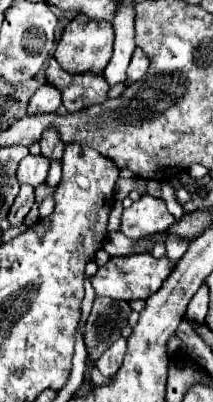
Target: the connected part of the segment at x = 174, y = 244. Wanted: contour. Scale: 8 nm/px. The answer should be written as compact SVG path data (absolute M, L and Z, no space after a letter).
M166 232L166 234L164 234L164 244L166 244L166 256L168 256L168 260L178 262L178 260L184 256L184 252L186 252L186 248L188 248L190 242L192 242L192 240L178 238L178 236Z

